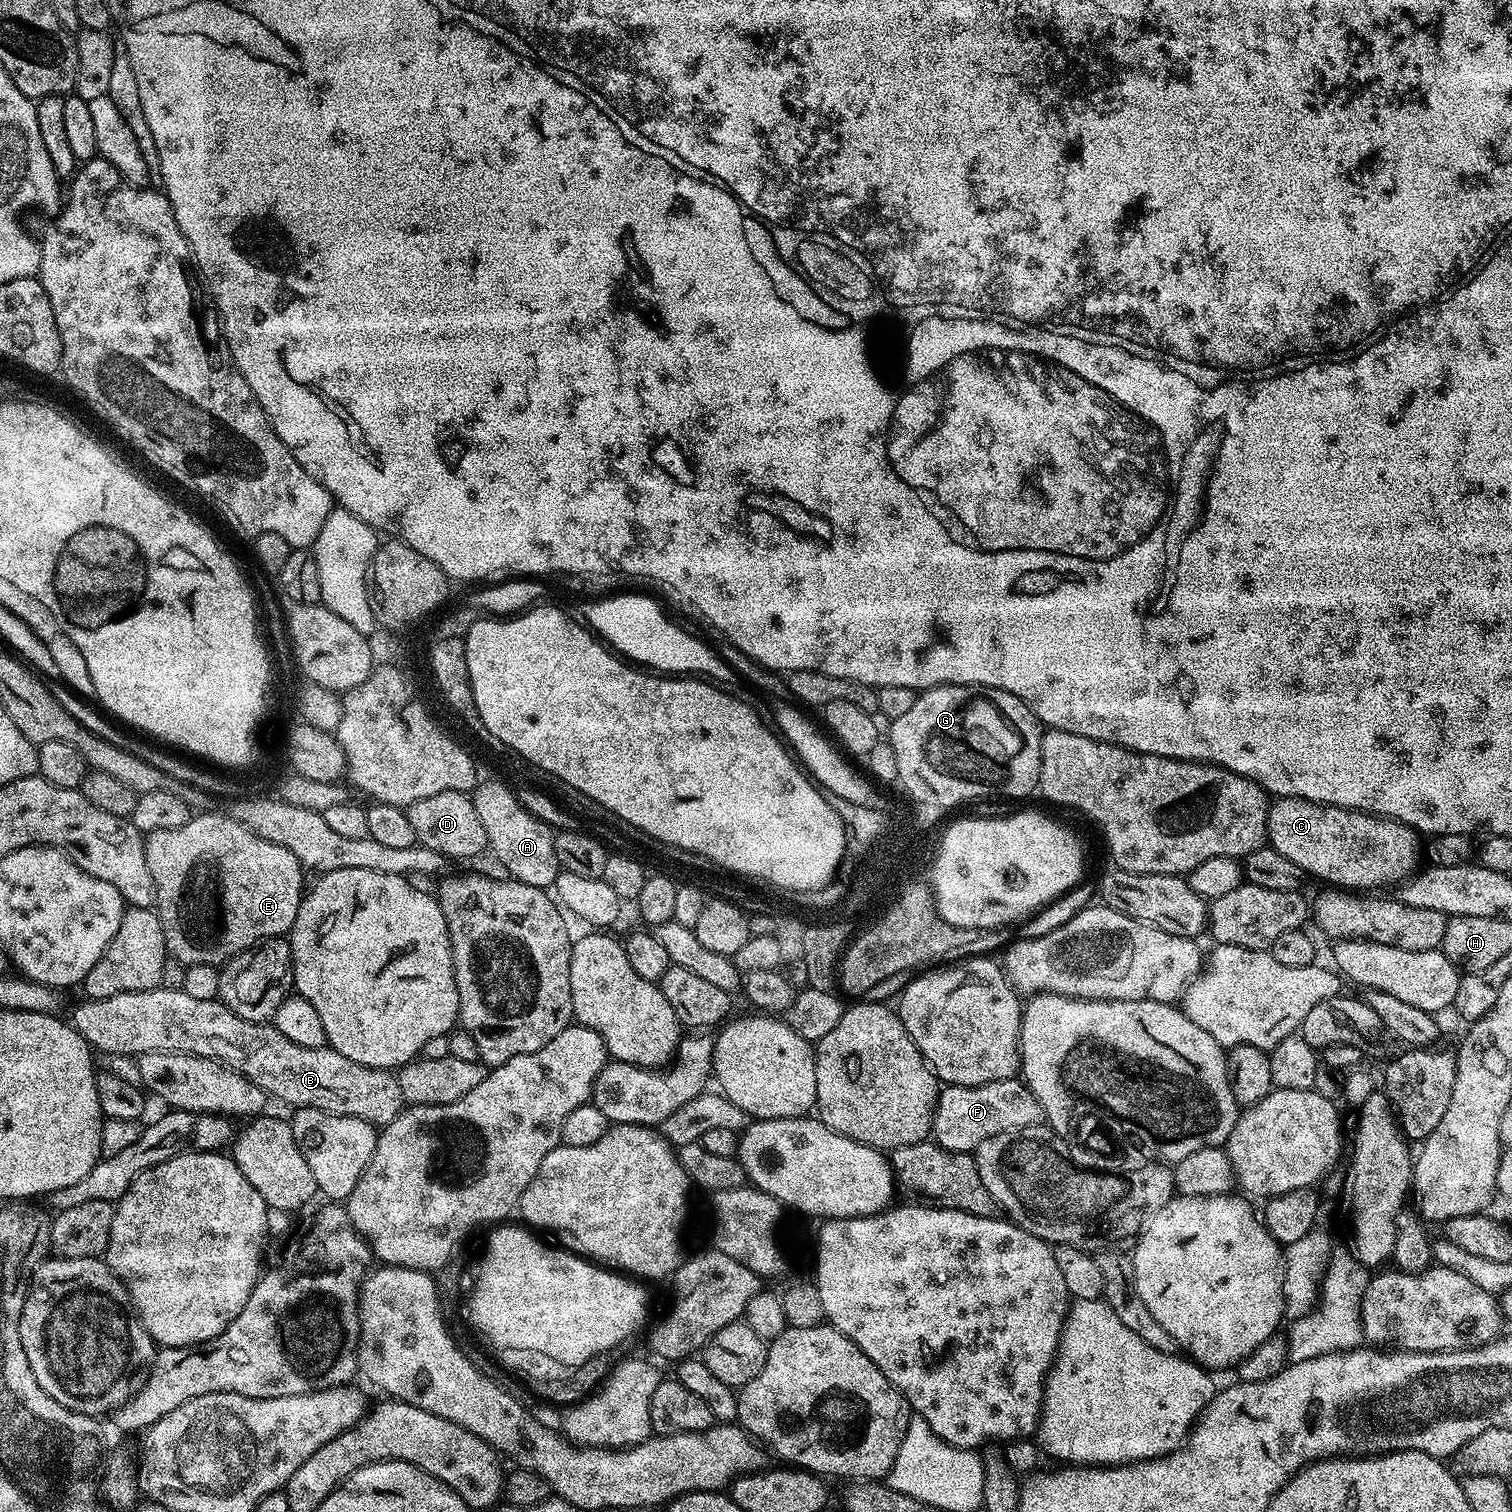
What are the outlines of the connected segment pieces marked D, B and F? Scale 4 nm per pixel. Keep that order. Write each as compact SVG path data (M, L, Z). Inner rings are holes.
M442 790L442 794L430 794L430 798L418 798L418 802L407 805L406 811L410 818L410 827L414 829L416 835L416 844L421 848L438 850L438 854L442 854L449 861L468 860L488 848L488 838L486 829L482 827L482 818L478 818L478 810L474 810L474 802L467 792Z
M151 988L141 992L123 992L101 1000L81 999L81 1004L70 1015L70 1023L78 1035L97 1053L113 1056L140 1057L144 1052L181 1052L187 1056L201 1056L233 1068L241 1072L250 1082L254 1082L269 1097L285 1100L296 1108L317 1108L330 1114L362 1118L373 1126L389 1124L391 1120L404 1111L406 1105L402 1098L402 1090L398 1090L395 1075L386 1068L371 1068L358 1062L350 1062L338 1054L338 1050L329 1048L311 1048L298 1046L285 1038L271 1023L250 1022L234 1010L224 1005L223 1000L202 1000L190 998L180 988Z
M1023 1079L986 1082L982 1086L941 1087L932 1119L931 1135L935 1143L951 1152L972 1152L978 1145L1003 1132L1021 1132L1044 1120L1044 1111Z

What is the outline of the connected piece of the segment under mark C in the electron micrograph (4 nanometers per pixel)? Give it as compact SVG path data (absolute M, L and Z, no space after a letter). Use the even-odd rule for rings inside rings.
M1286 796L1277 799L1268 809L1267 843L1278 854L1290 858L1290 862L1302 866L1309 877L1317 876L1325 880L1325 885L1340 890L1380 890L1387 884L1399 885L1407 881L1417 871L1420 856L1422 860L1422 840L1416 829L1401 820L1391 820L1388 816L1373 816L1371 812L1333 808L1313 800L1303 800Z

